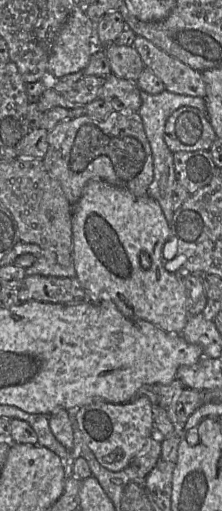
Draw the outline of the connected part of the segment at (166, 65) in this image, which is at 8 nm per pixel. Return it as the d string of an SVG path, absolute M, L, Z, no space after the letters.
M137 36L133 47L145 66L163 81L166 90L176 94L205 97L206 84L200 71L164 52L144 37Z

